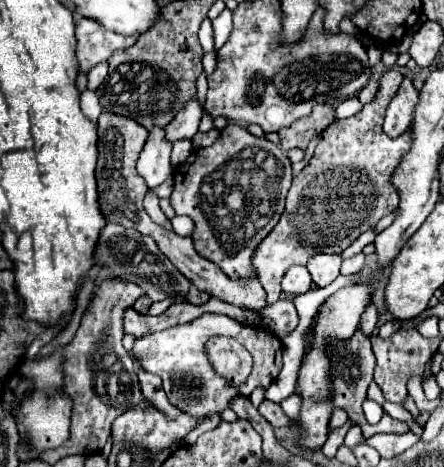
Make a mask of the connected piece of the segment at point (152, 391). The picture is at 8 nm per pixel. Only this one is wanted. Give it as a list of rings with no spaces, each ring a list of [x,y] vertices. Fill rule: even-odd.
[[[139,369],[137,375],[139,375],[141,393],[143,393],[143,397],[145,397],[147,401],[151,401],[157,409],[161,409],[161,413],[165,413],[165,415],[169,415],[169,417],[181,415],[181,411],[175,409],[175,407],[169,403],[167,395],[165,395],[163,389],[161,389],[161,379],[159,379],[157,375],[149,375],[149,373],[145,373],[143,369]]]

